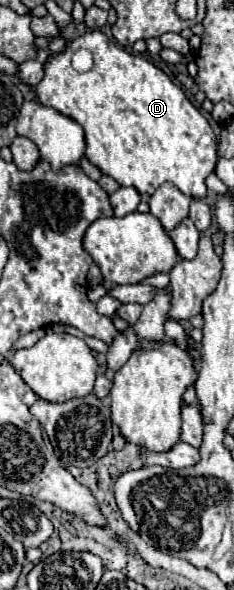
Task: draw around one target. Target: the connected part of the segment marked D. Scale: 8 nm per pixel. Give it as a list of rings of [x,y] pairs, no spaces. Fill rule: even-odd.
[[[101,30],[85,32],[83,36],[69,40],[65,50],[59,54],[49,54],[43,64],[45,76],[35,86],[37,100],[43,106],[53,106],[61,114],[79,122],[87,138],[87,160],[95,164],[103,174],[117,180],[119,186],[135,186],[143,196],[151,196],[161,182],[173,182],[183,194],[191,198],[205,198],[207,186],[205,178],[213,172],[217,162],[217,142],[207,118],[197,110],[183,90],[173,84],[173,80],[155,64],[143,56],[135,56],[115,42],[111,42]],[[87,48],[93,54],[93,68],[85,74],[71,66],[71,56],[75,50]]]

